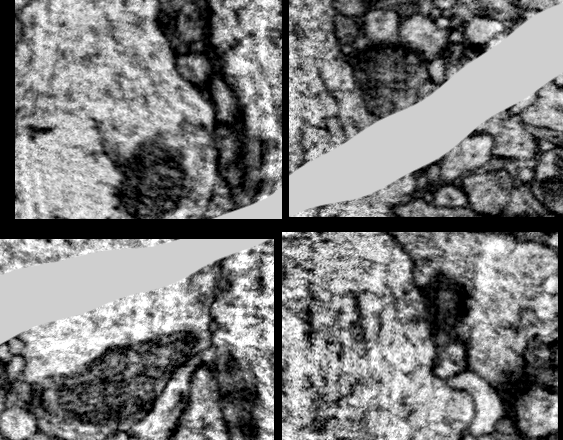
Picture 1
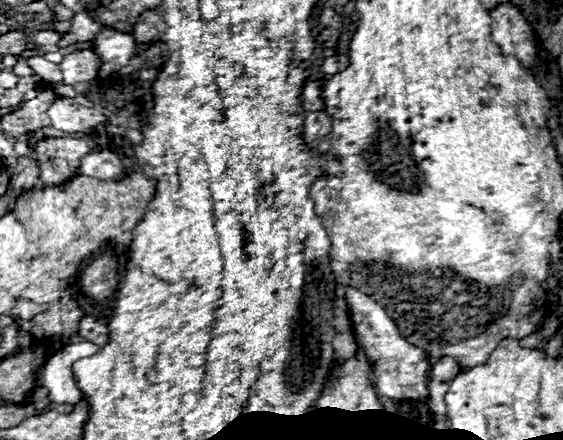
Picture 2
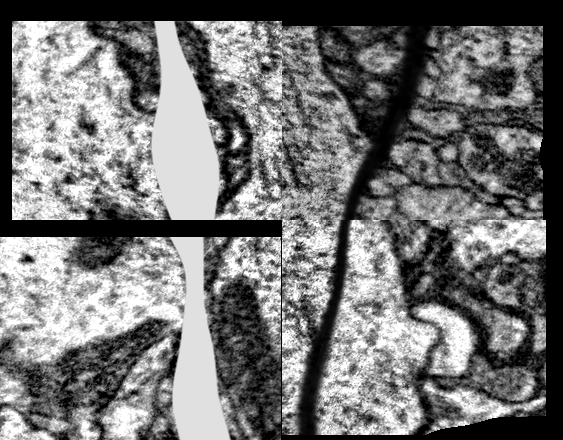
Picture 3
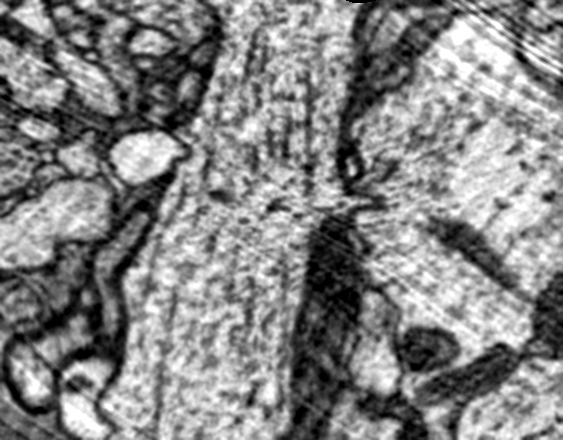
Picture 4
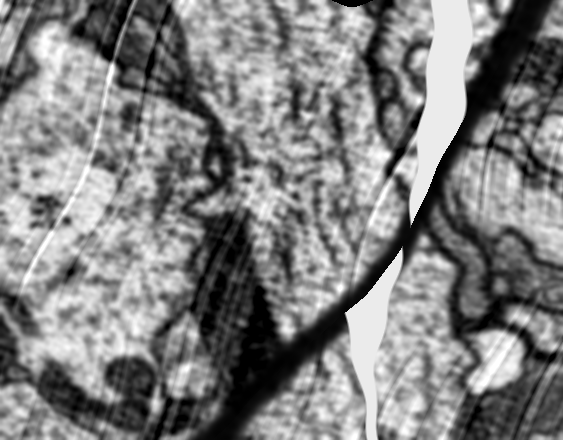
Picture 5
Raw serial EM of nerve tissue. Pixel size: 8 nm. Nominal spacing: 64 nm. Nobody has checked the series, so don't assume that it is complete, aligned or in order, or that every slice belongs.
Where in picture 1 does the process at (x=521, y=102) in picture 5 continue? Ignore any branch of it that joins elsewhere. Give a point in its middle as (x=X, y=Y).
(x=512, y=142)

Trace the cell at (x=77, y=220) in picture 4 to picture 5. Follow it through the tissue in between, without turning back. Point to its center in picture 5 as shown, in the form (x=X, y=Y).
(x=493, y=188)

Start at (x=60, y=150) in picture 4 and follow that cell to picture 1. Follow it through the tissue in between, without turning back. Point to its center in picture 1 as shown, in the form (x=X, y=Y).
(x=490, y=192)

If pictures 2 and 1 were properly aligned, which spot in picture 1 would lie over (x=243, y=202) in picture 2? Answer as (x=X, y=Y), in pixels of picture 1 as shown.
(x=298, y=246)

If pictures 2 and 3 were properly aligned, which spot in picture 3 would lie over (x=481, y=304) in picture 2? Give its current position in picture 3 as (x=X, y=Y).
(x=38, y=375)

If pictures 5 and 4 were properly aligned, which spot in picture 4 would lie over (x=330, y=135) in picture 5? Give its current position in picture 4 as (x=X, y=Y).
(x=240, y=127)

